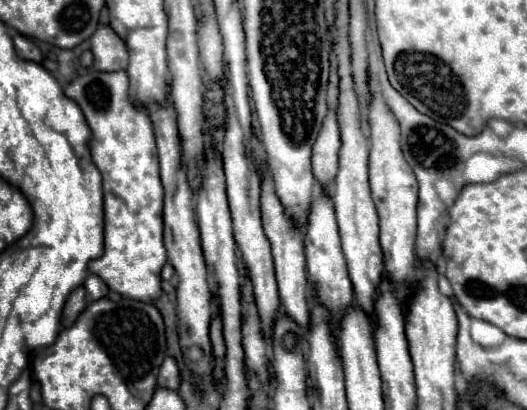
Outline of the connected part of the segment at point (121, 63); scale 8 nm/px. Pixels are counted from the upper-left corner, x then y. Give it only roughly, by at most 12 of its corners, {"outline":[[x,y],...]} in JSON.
{"outline":[[108,24],[90,38],[94,68],[126,70],[128,50]]}

